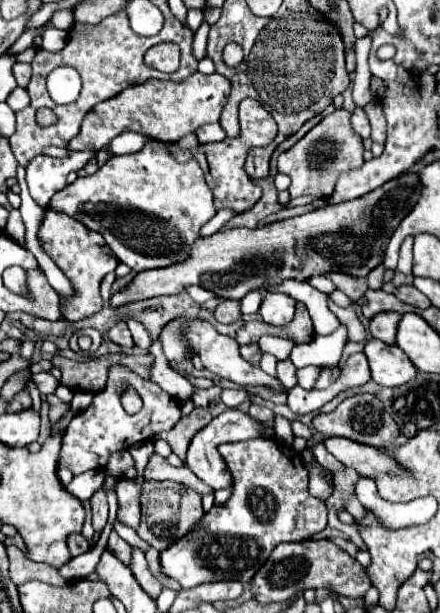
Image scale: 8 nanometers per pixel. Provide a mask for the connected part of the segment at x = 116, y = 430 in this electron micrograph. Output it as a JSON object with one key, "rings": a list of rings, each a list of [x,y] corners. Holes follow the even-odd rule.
{"rings":[[[112,365],[108,371],[108,383],[106,383],[104,391],[94,395],[88,409],[84,409],[82,413],[72,417],[72,421],[66,429],[66,435],[62,437],[58,469],[68,469],[72,475],[80,475],[80,473],[94,471],[94,469],[104,469],[104,465],[108,463],[112,453],[128,449],[132,443],[152,439],[156,433],[170,431],[180,421],[180,417],[182,417],[182,411],[180,411],[178,399],[170,397],[156,383],[142,379],[128,367]],[[114,383],[118,383],[118,385],[114,385]],[[122,383],[132,385],[144,401],[144,407],[134,415],[128,415],[120,405]]]}

